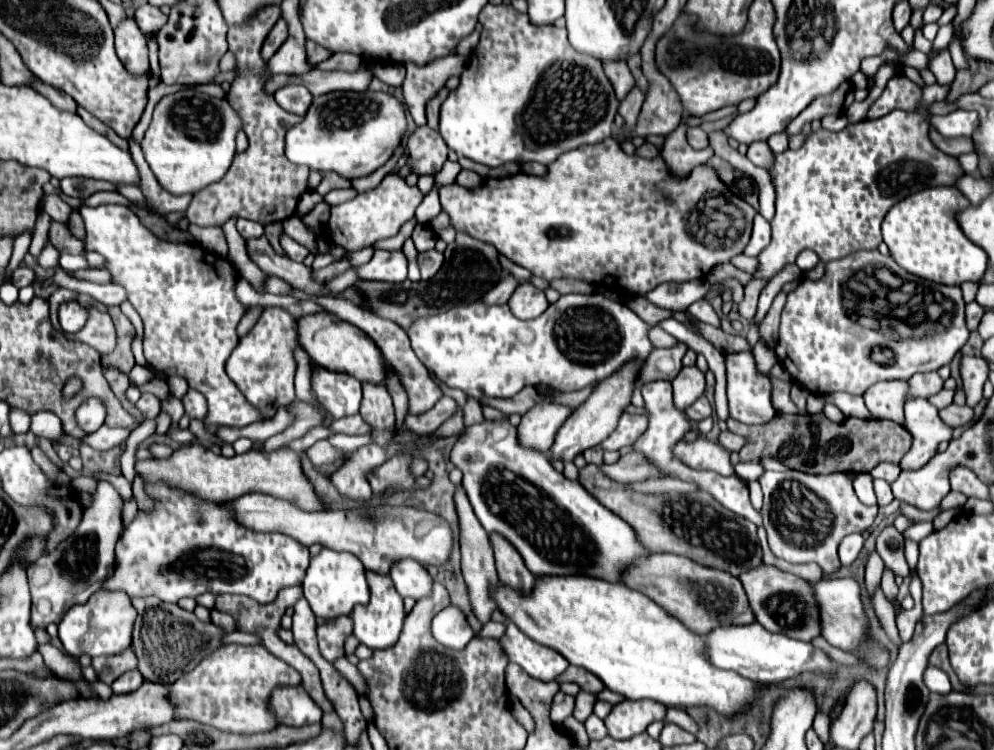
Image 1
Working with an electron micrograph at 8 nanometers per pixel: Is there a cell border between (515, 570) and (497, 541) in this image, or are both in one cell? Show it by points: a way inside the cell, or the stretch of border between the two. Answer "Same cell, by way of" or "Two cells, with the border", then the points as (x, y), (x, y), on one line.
Same cell, by way of (504, 556)

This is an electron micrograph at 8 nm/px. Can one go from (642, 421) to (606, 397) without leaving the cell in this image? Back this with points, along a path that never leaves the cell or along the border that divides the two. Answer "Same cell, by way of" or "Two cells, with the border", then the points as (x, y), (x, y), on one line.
Two cells, with the border (600, 445), (616, 429), (618, 420), (620, 419), (620, 416), (624, 413)

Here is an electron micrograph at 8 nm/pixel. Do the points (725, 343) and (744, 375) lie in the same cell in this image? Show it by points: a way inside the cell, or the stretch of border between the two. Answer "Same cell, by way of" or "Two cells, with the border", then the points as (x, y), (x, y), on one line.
Two cells, with the border (725, 355), (743, 351), (751, 351)

